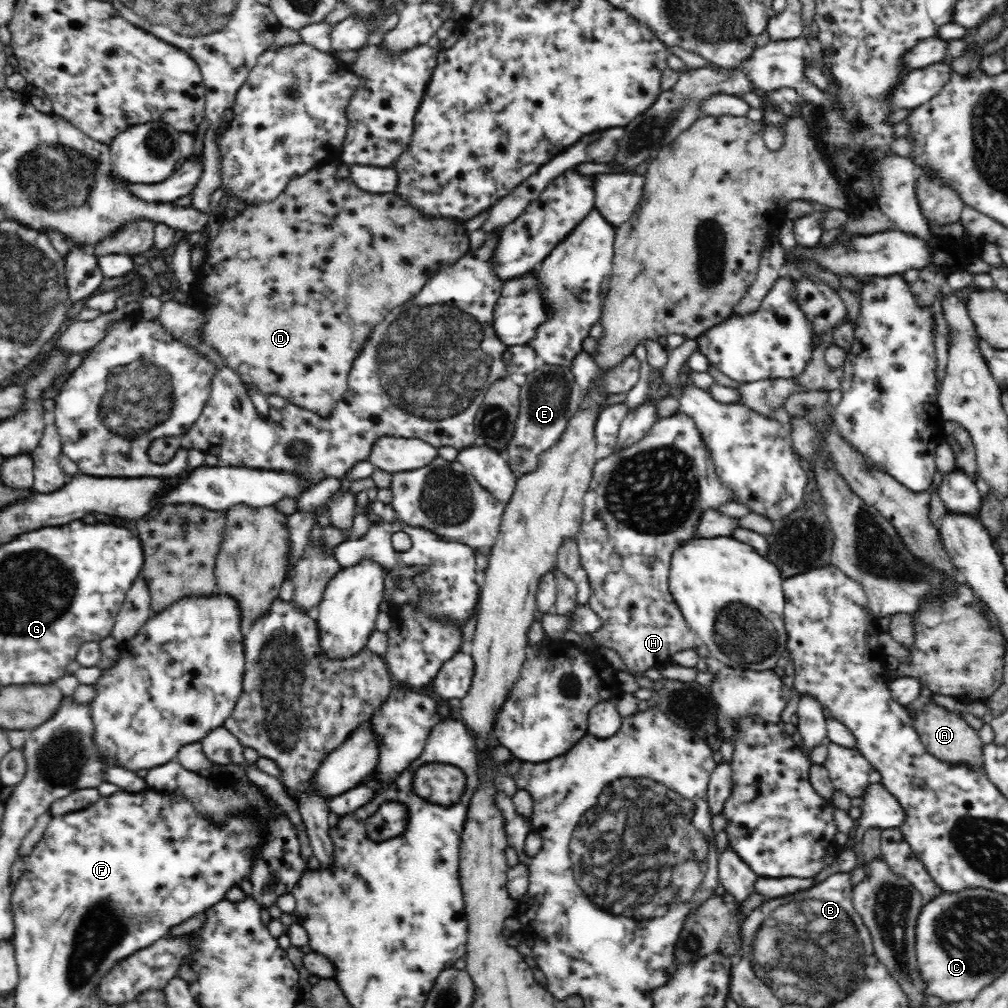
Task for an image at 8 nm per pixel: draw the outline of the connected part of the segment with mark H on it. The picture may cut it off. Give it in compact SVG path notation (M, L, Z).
M678 412L666 418L658 418L640 442L632 444L630 448L622 448L620 451L614 451L610 456L600 460L594 466L590 486L583 496L583 519L575 541L578 552L580 553L581 571L587 575L588 581L590 581L590 589L592 589L588 606L602 619L602 628L600 628L599 631L592 632L590 636L594 638L598 646L606 646L606 648L616 650L624 661L626 672L631 673L633 676L643 675L643 673L646 672L646 670L650 670L650 668L666 666L666 661L670 660L673 654L702 646L702 640L700 640L700 637L695 636L694 632L691 632L690 626L684 621L684 615L682 611L679 610L670 592L670 585L668 585L670 560L672 560L672 554L674 554L674 550L676 550L678 546L686 541L692 540L692 538L698 537L696 536L696 528L698 528L700 514L704 514L706 510L716 511L718 506L728 504L728 502L734 502L734 500L736 500L734 491L732 491L730 487L720 484L718 480L718 475L715 473L714 462L711 461L711 455L707 452L706 446L704 446L700 430L694 425L692 417L682 412Z

